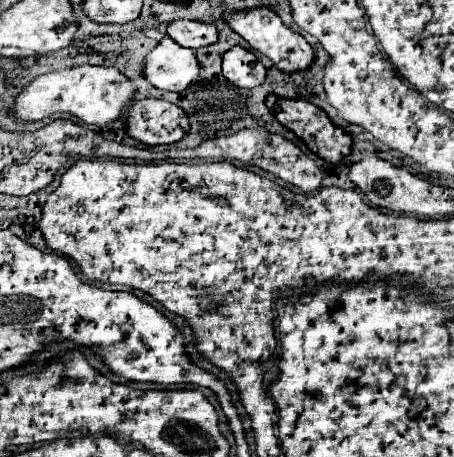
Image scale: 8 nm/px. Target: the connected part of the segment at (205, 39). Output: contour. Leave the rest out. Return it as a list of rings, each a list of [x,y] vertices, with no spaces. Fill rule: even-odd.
[[[174,19],[170,21],[166,35],[174,39],[178,45],[188,49],[200,49],[218,41],[218,31],[210,23],[188,21],[188,19]]]

